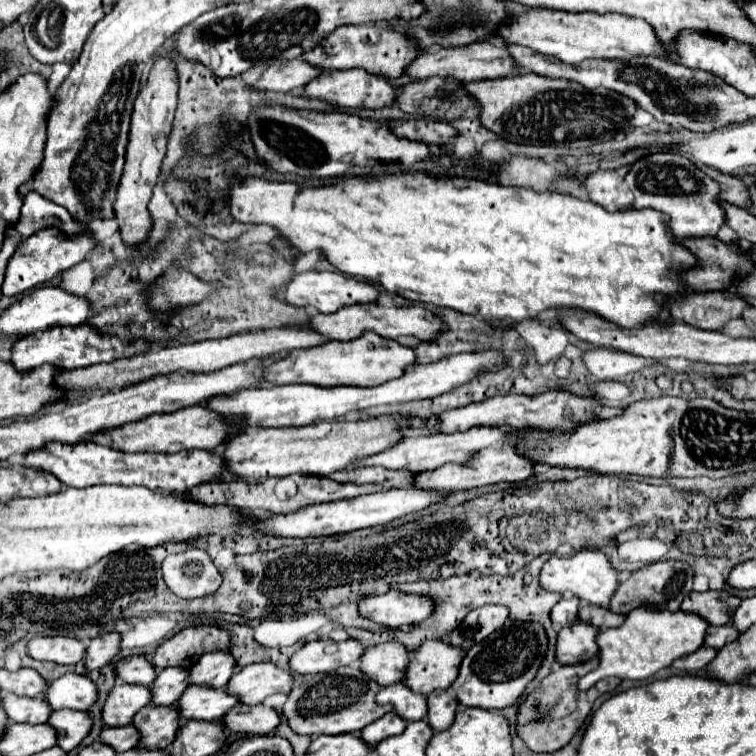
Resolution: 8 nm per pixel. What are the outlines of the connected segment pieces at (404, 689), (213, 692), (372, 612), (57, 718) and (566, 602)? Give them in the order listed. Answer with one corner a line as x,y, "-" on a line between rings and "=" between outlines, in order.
395,683
383,687
377,693
379,703
393,703
395,713
399,713
407,721
419,721
427,715
427,697
411,691
405,683
=
193,685
183,693
179,699
179,709
183,719
203,719
203,721
217,721
225,717
239,703
237,695
227,693
227,689
213,689
209,685
=
387,591
383,595
365,597
359,603
359,609
365,617
373,619
383,627
401,627
407,623
421,623
431,617
437,609
437,601
429,595
=
61,709
51,715
51,725
59,729
59,747
65,751
73,751
89,733
93,727
93,719
87,711
71,711
=
571,597
571,599
561,599
553,611
551,611
551,621
555,625
555,629
563,629
567,625
575,625
579,623
579,599

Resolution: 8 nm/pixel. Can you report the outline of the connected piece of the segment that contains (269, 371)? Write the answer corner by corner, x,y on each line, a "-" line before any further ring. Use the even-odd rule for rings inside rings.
363,333
353,341
327,341
325,345
295,349
281,357
279,361
265,365
261,379
271,385
285,383
311,383
319,387
339,387
339,385
357,385
373,387
397,379
403,375
403,369
415,361
411,347
405,347
393,339
379,337
377,333

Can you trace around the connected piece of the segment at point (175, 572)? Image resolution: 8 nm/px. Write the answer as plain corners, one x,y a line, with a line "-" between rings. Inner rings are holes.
187,549
163,561
163,579
181,599
211,595
221,585
221,573
201,549

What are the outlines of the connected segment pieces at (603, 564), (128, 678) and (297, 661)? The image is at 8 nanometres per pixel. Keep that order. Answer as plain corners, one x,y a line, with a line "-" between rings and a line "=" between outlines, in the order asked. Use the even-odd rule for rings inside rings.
581,549
579,553
575,553
573,557
557,557
551,555
549,561
543,565
541,571
541,583
545,589
557,591
557,593
565,593
571,591
573,595
577,595
583,601
589,601
593,605
603,605
609,607
611,597
615,595
617,587
619,587
619,571
611,565
611,561
607,559
607,555
599,549
=
131,655
117,661
117,677
125,683
137,683
137,685
151,685
157,677
155,665
145,655
=
315,639
305,643
289,661
291,671
309,675
309,673
329,673
343,665
353,665
361,659
365,647
357,639
333,641
333,639

